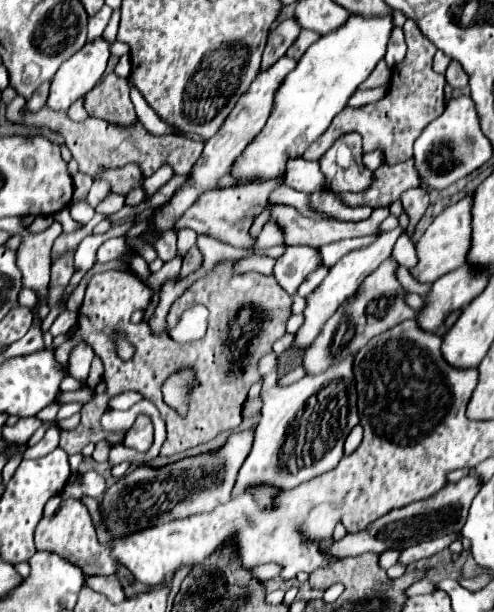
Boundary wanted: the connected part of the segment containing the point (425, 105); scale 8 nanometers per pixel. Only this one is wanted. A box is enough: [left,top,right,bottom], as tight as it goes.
[304,18,446,165]

